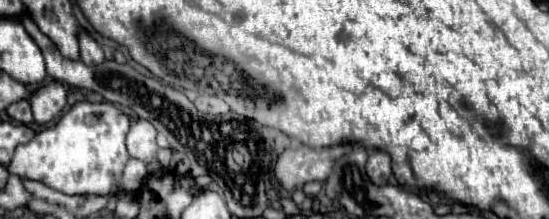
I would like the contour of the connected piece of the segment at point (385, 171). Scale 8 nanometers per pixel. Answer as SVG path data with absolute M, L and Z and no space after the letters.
M381 150L371 152L367 158L367 176L377 186L387 184L389 176L391 176L391 156Z

